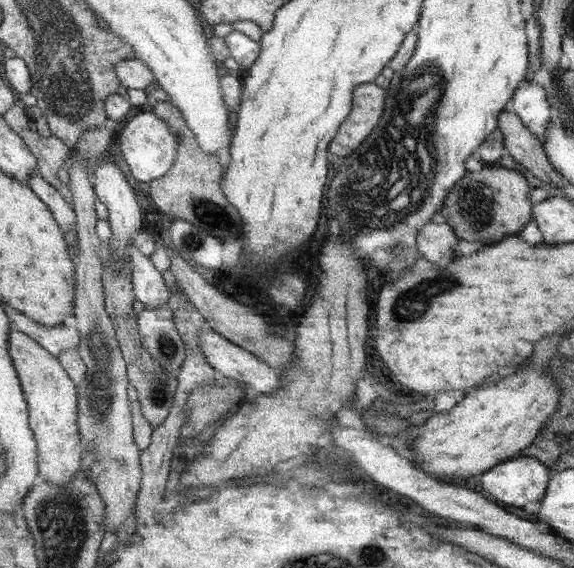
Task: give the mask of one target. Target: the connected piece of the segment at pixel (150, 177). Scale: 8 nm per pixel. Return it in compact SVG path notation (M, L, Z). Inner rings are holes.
M124 86L128 98L134 104L135 109L139 110L131 120L123 126L120 131L119 146L120 151L130 168L131 174L137 182L151 183L154 180L163 178L167 171L173 169L174 161L176 160L178 144L178 135L172 131L170 125L163 121L161 117L157 117L155 112L142 113L142 110L150 108L151 101L145 94L144 90L133 89Z

